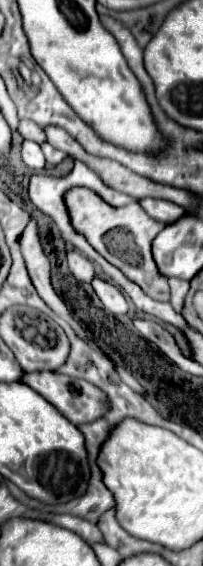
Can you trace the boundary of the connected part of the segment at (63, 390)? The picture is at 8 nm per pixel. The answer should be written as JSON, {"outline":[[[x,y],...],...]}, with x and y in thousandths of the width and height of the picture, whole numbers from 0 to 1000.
{"outline":[[[108,657],[99,675],[148,682],[158,689],[177,689],[207,703],[227,703],[315,739],[335,739],[355,749],[414,749],[414,746],[453,746],[473,739],[493,739],[522,724],[532,724],[532,707],[512,703],[512,693],[493,693],[493,686],[433,678],[424,671],[384,671],[384,668],[345,668],[286,657]]]}

